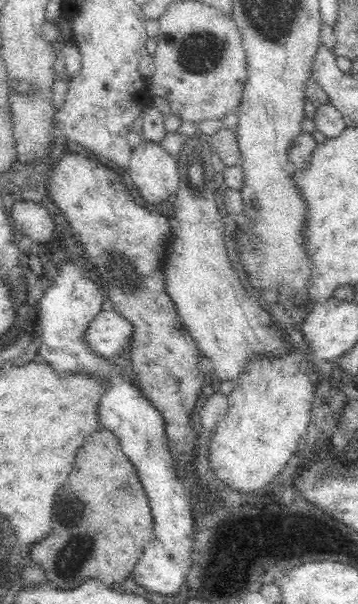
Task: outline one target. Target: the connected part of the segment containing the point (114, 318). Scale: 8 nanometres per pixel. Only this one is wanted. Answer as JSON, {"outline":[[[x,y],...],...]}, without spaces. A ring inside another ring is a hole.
{"outline":[[[115,310],[103,311],[88,328],[91,348],[101,356],[118,358],[128,356],[134,341],[134,324]]]}

